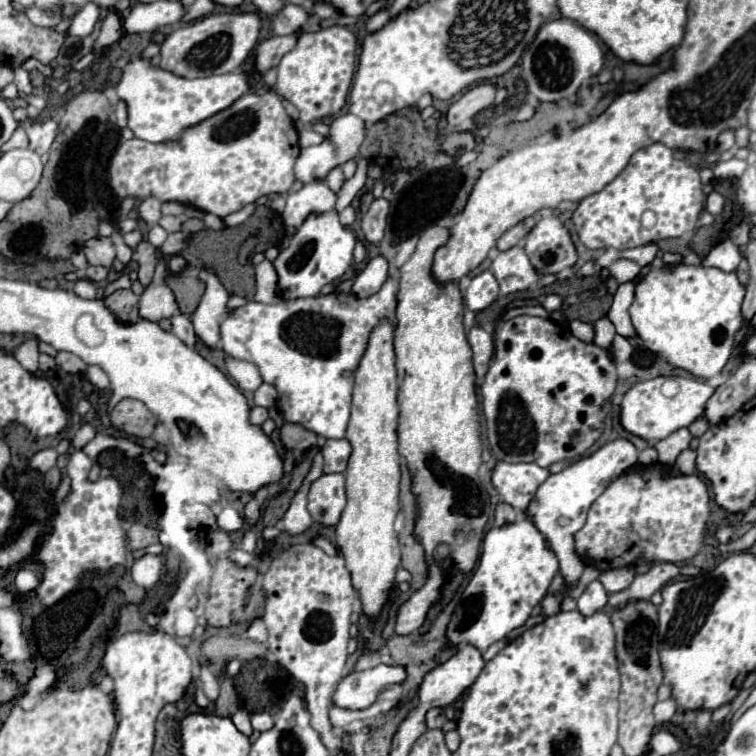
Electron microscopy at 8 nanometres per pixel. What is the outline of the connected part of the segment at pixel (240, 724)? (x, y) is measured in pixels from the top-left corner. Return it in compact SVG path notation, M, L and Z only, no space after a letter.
M237 710L237 712L231 716L231 720L235 722L235 726L237 726L243 734L247 734L247 736L253 734L253 728L251 728L251 724L249 724L249 712Z

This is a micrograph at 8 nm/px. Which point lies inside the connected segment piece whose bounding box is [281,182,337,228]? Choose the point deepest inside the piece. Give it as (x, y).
(316, 197)

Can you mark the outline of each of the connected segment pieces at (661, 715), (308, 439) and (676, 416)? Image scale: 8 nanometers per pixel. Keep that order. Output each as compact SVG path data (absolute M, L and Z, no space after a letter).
M671 698L665 700L665 702L657 702L657 704L653 706L653 714L655 714L655 722L657 722L657 724L669 722L669 718L673 718L675 712L677 712L677 708L675 708L675 702L673 702Z
M283 424L279 430L279 438L285 450L301 450L301 452L309 450L317 442L317 436L313 432L307 432L299 424Z
M660 376L653 380L637 382L633 388L625 392L621 400L619 422L629 434L639 436L647 442L657 442L667 438L671 432L695 422L703 414L705 402L713 392L715 388L697 378Z

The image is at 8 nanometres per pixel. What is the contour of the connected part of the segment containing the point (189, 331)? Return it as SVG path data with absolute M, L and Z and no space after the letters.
M177 314L177 316L171 318L171 324L173 324L173 330L171 330L171 332L173 332L175 336L179 336L187 346L195 346L197 336L195 336L195 332L193 332L193 324L191 324L189 316Z

